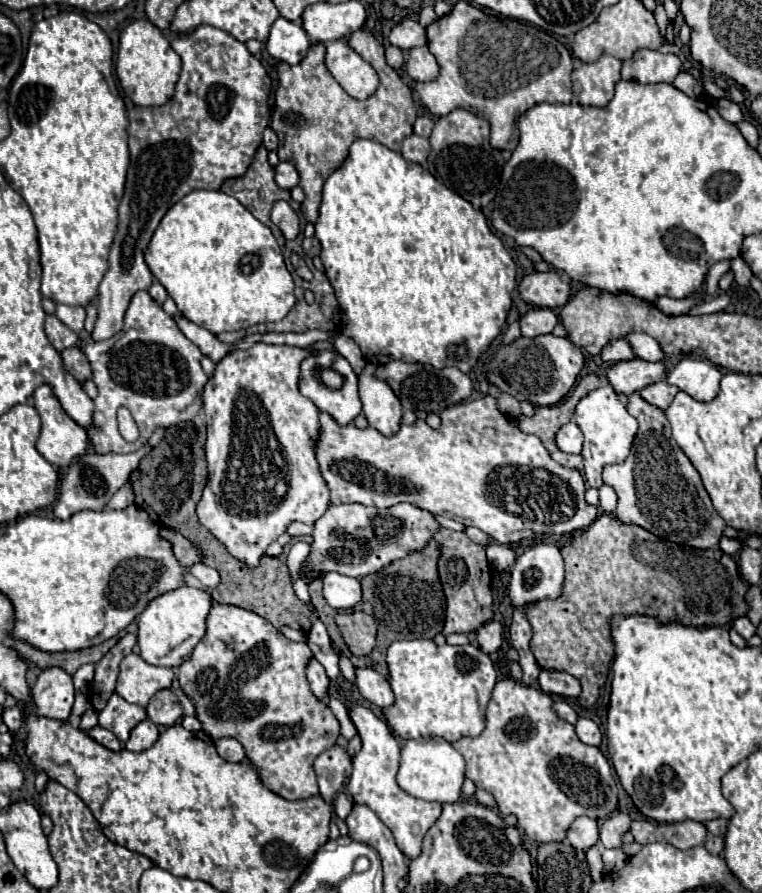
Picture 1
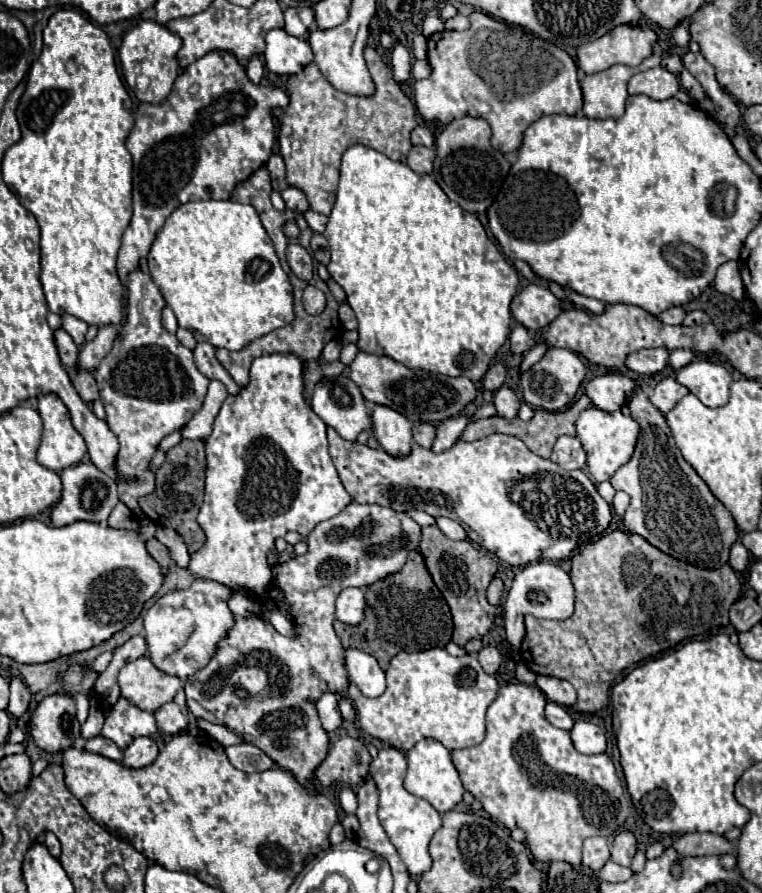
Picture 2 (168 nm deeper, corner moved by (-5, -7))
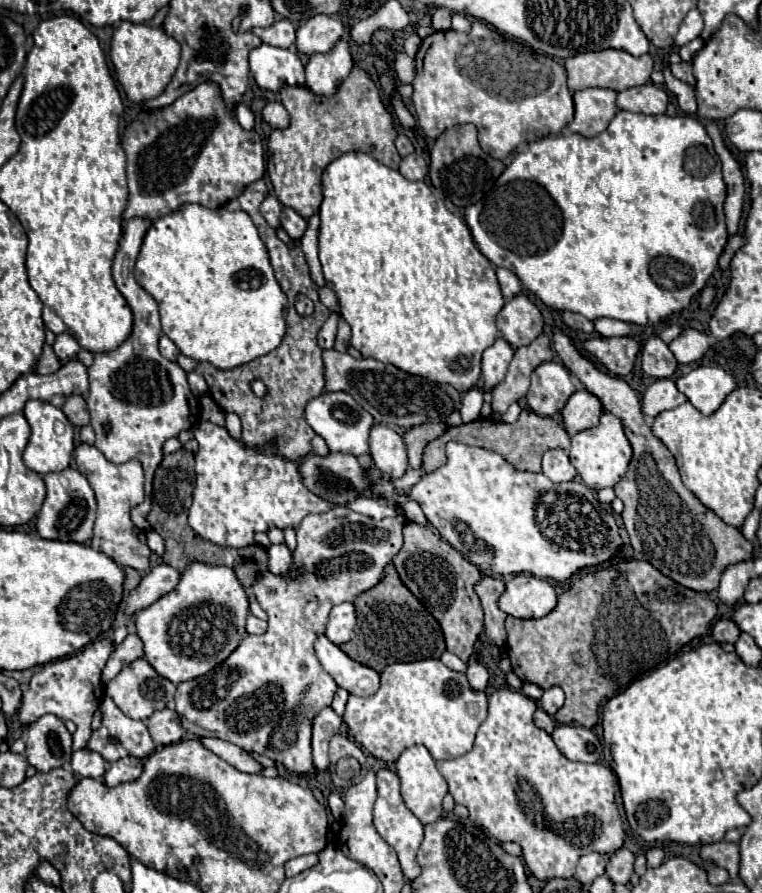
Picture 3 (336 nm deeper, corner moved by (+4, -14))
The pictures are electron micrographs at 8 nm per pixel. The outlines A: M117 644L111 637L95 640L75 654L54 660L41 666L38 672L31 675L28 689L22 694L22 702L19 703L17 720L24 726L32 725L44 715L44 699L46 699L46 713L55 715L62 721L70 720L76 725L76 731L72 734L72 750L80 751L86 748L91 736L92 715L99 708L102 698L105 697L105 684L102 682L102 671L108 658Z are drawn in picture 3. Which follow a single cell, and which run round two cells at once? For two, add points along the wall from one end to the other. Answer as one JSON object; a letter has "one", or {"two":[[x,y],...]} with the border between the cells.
{"A":"one"}

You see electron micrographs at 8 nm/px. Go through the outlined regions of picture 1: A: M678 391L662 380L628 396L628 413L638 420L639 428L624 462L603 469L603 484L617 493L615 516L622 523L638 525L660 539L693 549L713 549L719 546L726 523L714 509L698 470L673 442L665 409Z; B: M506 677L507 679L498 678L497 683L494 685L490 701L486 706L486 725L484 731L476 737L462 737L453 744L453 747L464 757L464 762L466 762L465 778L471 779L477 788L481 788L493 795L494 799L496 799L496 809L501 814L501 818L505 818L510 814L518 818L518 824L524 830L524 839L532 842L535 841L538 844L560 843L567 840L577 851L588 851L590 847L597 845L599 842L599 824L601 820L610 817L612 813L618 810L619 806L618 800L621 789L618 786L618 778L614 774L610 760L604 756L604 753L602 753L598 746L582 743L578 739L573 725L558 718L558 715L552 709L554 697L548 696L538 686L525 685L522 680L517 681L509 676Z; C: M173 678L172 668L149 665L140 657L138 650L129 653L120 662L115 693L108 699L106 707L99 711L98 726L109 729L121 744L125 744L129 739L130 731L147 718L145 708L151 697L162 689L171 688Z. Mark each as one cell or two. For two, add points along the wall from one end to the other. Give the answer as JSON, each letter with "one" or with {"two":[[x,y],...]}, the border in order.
{"A":{"two":[[639,392],[642,397],[664,411]]},"B":{"two":[[599,823],[589,816],[579,816],[567,829],[567,839]]},"C":{"two":[[115,693],[117,692],[129,702],[140,704],[144,708]]}}

